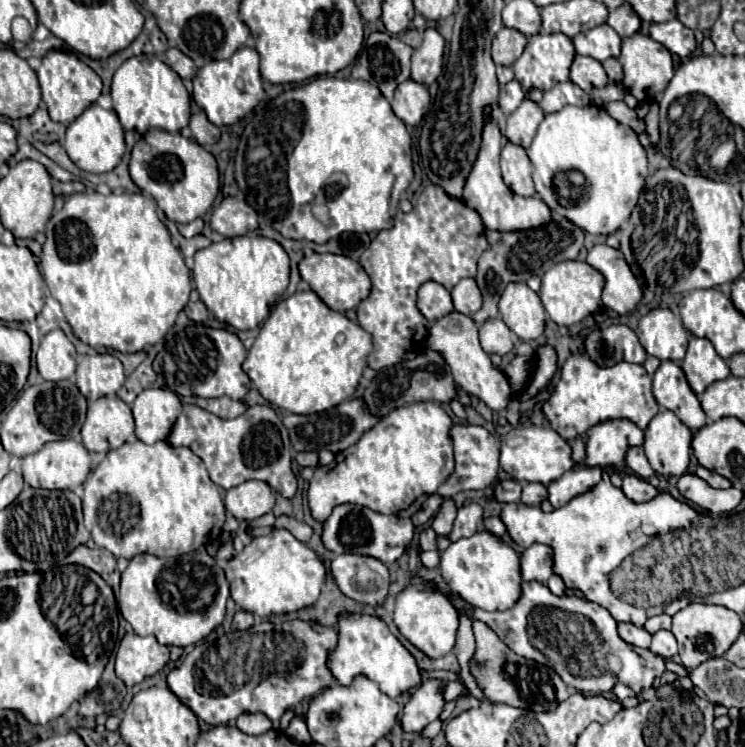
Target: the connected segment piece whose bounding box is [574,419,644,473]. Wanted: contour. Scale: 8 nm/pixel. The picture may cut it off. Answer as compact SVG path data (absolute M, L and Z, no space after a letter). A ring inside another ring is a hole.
M624 419L604 421L588 431L586 457L574 469L612 467L618 473L626 469L626 449L642 445L644 431Z

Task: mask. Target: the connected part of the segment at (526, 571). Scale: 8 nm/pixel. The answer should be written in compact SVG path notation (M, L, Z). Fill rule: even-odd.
M536 543L522 553L520 565L524 581L546 583L552 575L552 549L548 545Z

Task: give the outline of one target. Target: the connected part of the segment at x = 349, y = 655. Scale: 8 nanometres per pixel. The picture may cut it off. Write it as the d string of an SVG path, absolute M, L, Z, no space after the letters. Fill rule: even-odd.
M342 613L336 623L338 645L328 655L328 669L340 685L350 685L356 675L366 675L380 685L380 691L396 699L400 693L420 685L420 671L410 651L390 633L388 625L376 615Z

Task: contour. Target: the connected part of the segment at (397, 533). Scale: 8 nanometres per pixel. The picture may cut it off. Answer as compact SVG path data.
M340 505L332 511L328 521L324 523L322 541L326 549L342 555L342 553L354 553L354 555L366 555L374 557L382 563L394 563L398 561L414 537L414 523L410 519L402 519L398 515L382 515L374 513L362 505Z

